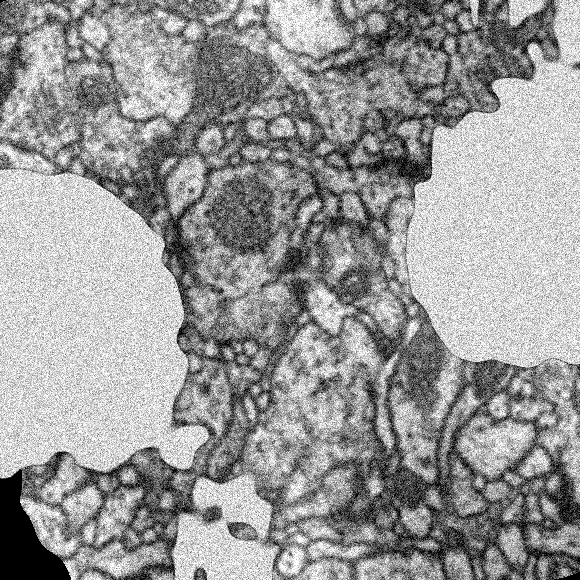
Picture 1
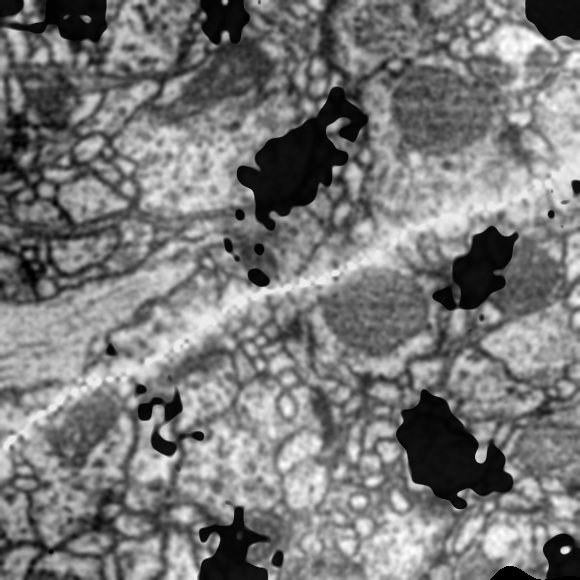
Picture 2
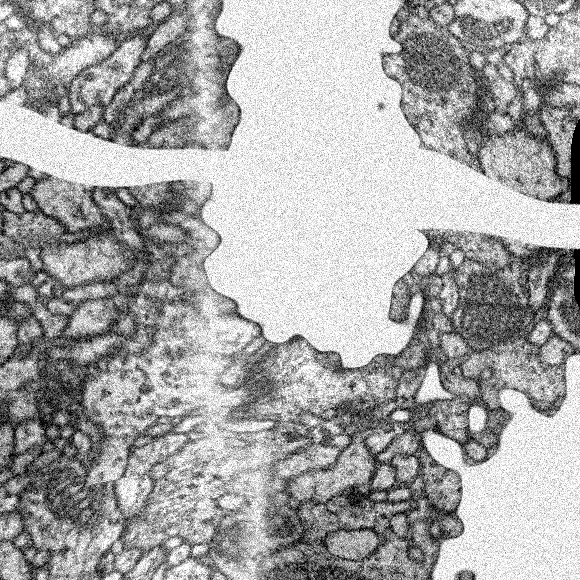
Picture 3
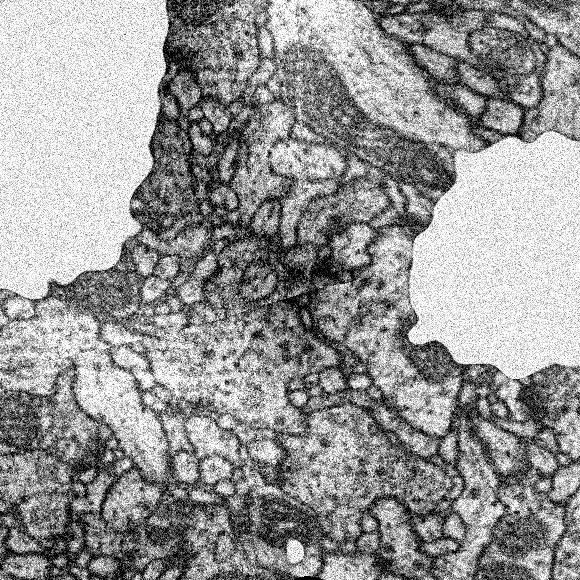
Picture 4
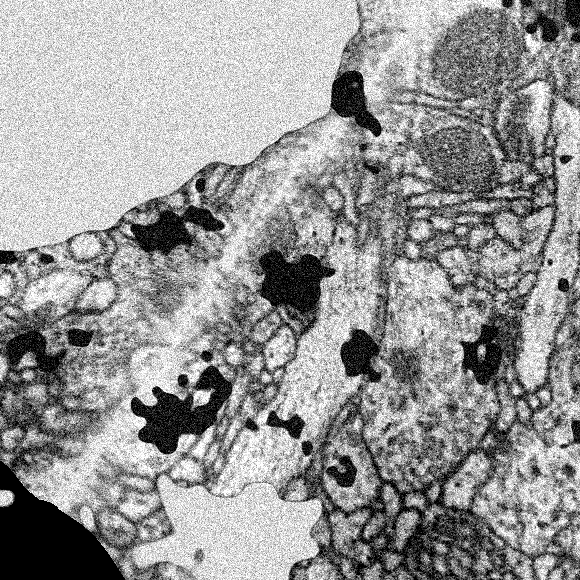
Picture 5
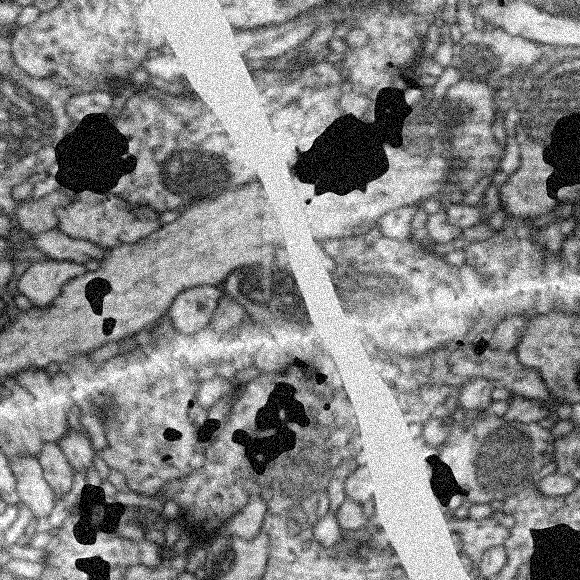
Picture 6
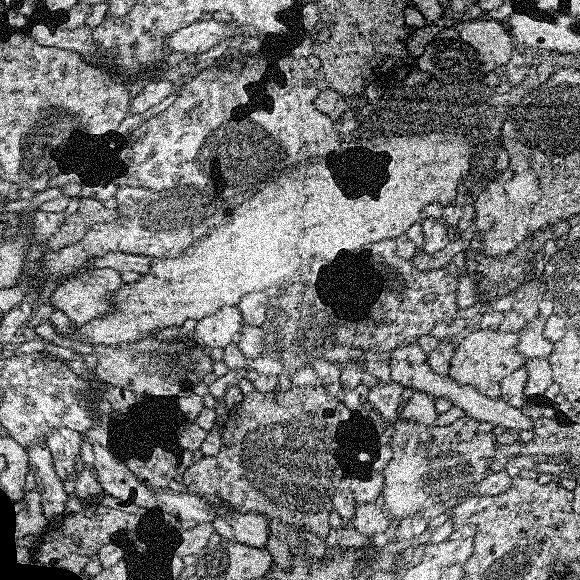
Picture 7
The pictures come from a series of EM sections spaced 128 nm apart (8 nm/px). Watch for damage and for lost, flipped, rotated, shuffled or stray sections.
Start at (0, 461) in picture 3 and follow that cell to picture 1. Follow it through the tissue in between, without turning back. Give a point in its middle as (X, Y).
(324, 577)

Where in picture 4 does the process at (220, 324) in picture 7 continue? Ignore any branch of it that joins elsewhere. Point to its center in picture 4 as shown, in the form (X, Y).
(347, 251)

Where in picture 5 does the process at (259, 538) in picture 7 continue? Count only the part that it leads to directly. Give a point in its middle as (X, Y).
(94, 298)

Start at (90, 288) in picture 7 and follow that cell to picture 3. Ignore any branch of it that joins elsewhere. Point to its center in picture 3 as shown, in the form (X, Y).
(70, 265)

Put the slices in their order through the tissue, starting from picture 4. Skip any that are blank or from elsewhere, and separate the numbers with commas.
4, 1, 3, 2, 5, 6, 7

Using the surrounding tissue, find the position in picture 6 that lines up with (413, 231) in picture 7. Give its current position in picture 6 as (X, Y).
(414, 220)

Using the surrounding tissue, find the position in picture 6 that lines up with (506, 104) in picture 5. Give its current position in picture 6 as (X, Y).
(523, 75)

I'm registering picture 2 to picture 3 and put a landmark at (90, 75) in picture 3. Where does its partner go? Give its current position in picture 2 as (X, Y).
(103, 101)

